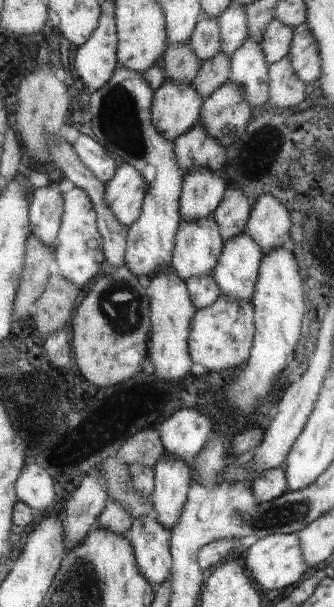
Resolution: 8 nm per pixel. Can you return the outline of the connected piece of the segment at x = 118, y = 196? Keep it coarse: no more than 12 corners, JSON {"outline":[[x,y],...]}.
{"outline":[[120,162],[106,204],[120,224],[142,217],[148,191],[133,165]]}

